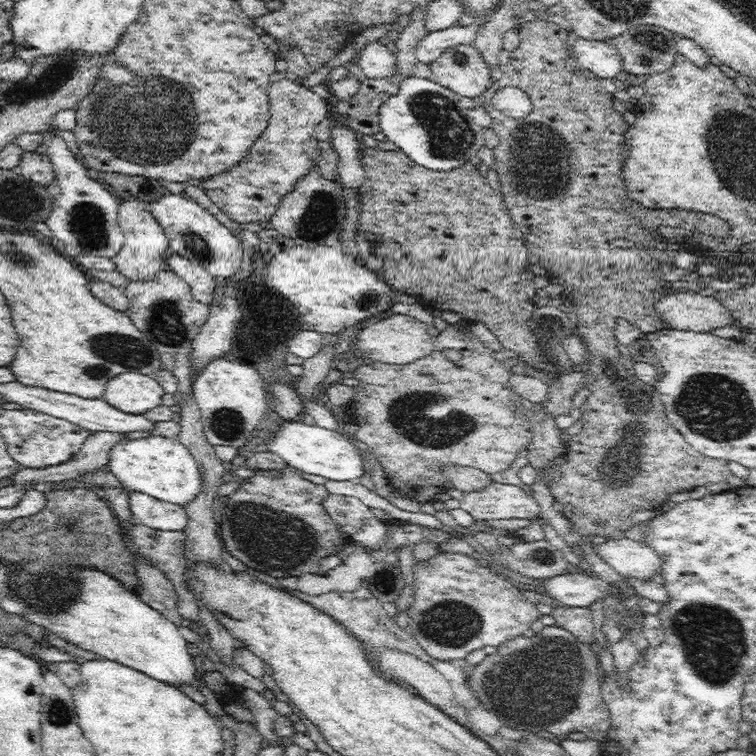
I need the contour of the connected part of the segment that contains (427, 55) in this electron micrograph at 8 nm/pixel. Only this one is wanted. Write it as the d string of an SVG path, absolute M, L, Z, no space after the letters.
M458 24L450 28L429 32L426 38L418 44L416 48L416 57L419 62L430 64L444 54L446 48L458 46L458 44L473 44L476 38L478 26L465 26L460 28Z

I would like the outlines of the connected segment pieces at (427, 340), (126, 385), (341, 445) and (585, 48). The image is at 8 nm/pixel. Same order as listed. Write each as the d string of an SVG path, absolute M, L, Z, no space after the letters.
M393 314L390 318L378 321L374 326L364 327L354 340L364 356L386 364L410 364L428 356L434 349L432 332L428 325L416 318L404 314Z
M124 372L106 385L103 399L128 414L144 414L162 404L163 388L151 375Z
M288 420L267 441L268 450L276 453L290 467L302 473L318 475L332 481L356 482L365 474L362 451L342 435L339 430L329 430L308 425L298 420Z
M578 36L573 53L583 69L588 69L598 78L616 78L623 70L622 55L606 41L584 40Z

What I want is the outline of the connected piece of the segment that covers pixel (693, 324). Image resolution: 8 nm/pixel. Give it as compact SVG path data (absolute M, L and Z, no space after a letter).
M691 292L662 296L654 304L665 328L709 332L732 325L735 320L730 309L712 296L693 295Z

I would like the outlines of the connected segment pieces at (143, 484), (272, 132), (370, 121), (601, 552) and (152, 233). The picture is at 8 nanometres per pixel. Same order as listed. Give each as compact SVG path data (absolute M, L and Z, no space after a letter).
M150 435L136 440L122 439L111 448L108 466L129 491L140 491L184 507L198 496L203 486L196 459L178 437Z
M282 71L271 74L267 95L269 123L251 146L246 158L227 171L201 181L210 200L236 223L271 221L283 198L294 191L300 178L310 174L320 158L315 128L327 118L326 96L320 97L310 87L288 79Z
M397 70L388 78L366 78L352 98L338 100L335 104L338 107L337 122L350 127L360 138L376 134L380 131L380 106L398 92L400 83Z
M627 537L608 540L596 548L598 556L625 578L650 580L659 574L662 555L644 541Z
M140 199L124 200L119 204L118 223L125 235L125 242L113 262L116 265L116 271L132 282L153 280L156 274L165 268L162 256L169 247L168 238L152 215L151 206L152 204Z

